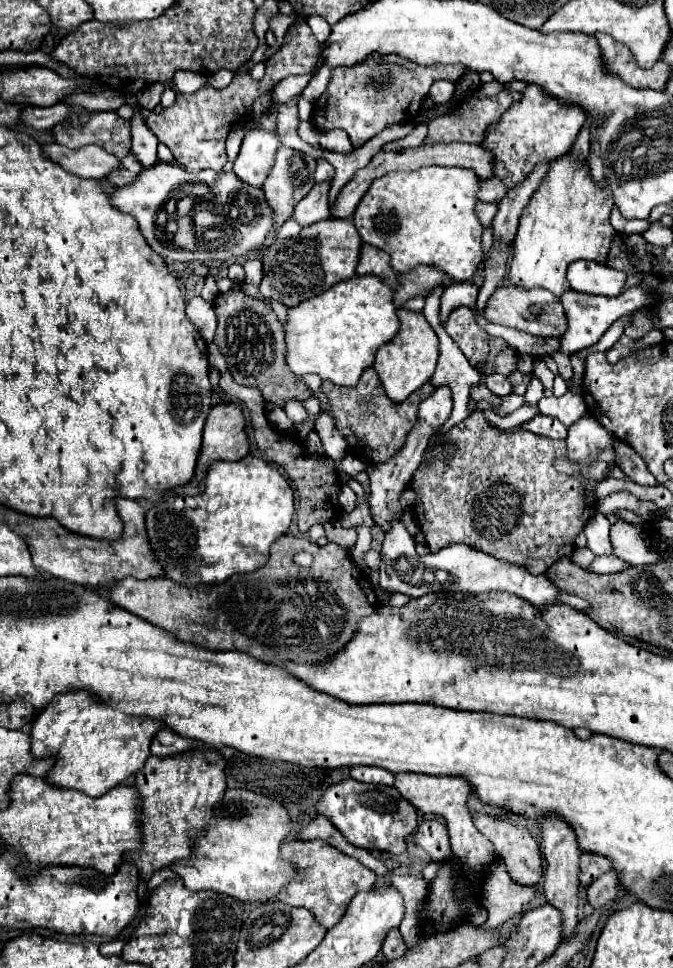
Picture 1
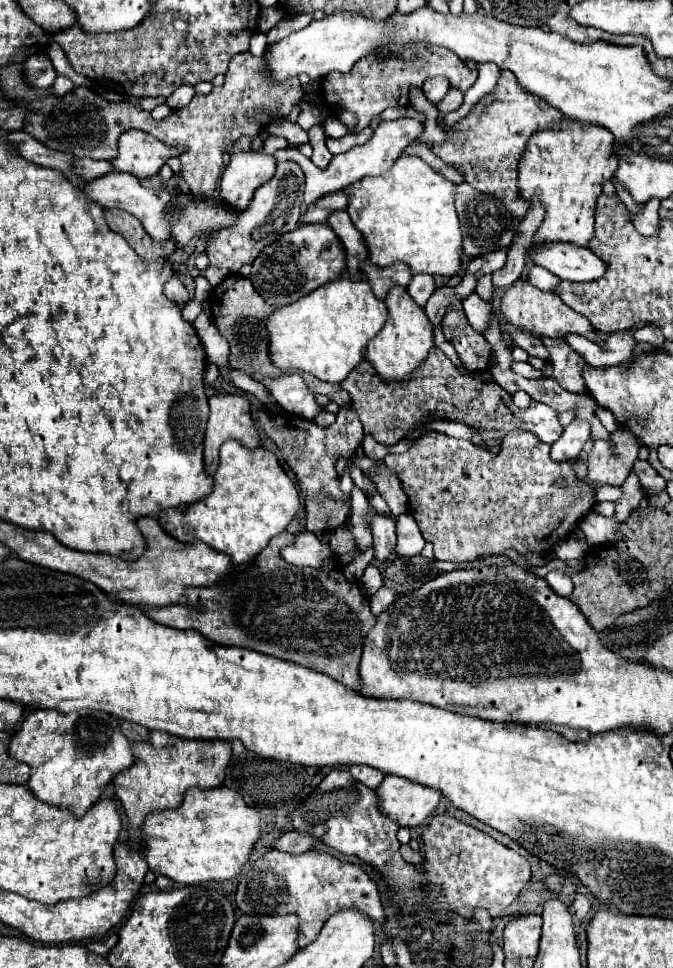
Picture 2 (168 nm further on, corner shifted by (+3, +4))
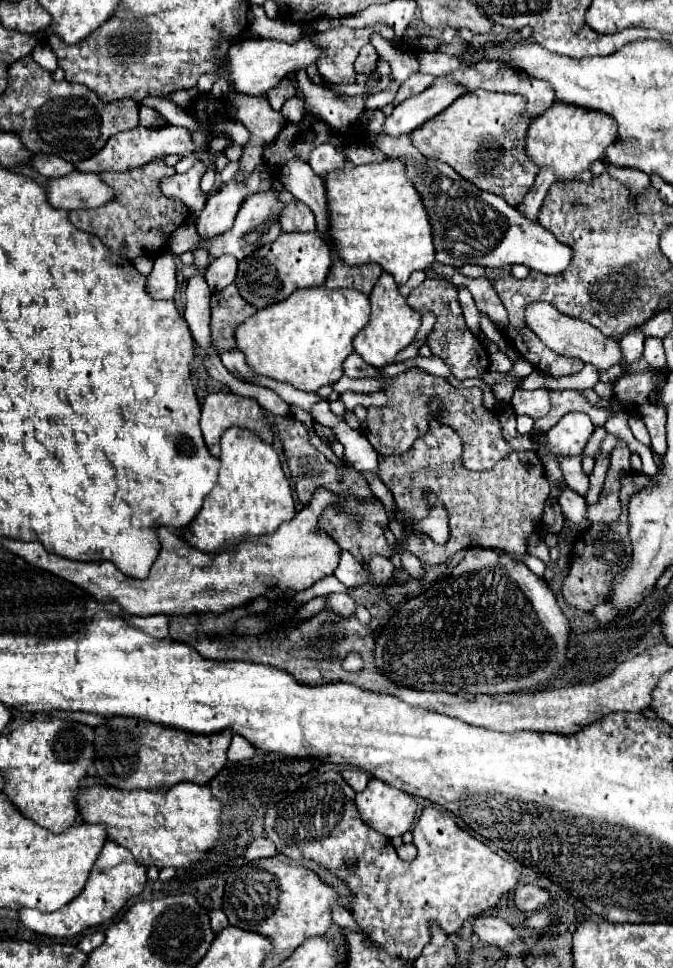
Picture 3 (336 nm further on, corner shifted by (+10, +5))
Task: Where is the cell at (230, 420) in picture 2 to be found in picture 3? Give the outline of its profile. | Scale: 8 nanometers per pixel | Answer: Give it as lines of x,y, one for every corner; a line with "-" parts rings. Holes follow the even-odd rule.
233,392
207,394
203,400
201,430
207,448
215,458
219,456
219,438
231,426
245,426
267,444
273,440
271,426
267,424
257,400

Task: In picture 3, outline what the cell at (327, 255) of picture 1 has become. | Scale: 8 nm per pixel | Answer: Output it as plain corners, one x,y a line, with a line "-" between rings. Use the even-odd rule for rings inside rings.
285,232
271,244
261,246
239,262
237,290
255,308
267,308
289,298
299,288
321,286
329,274
331,248
319,232

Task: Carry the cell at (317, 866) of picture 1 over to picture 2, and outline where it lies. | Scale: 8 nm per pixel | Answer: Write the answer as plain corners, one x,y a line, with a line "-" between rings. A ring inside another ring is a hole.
312,849
300,855
292,855
292,853
282,853
282,851
268,851
264,853
260,859
256,859
248,871
244,871
240,875
238,881
238,891
236,891
236,905
244,915
288,915
294,913
298,917
298,949
304,949
308,943
312,943
316,939
316,935
320,933
322,925
338,911
342,909
362,909
366,915
372,915
374,921
384,925
384,911
380,905
380,895
378,895
378,887
376,881
372,881
368,877
368,873
360,867
360,865
350,865
344,863
336,857
330,857
328,853
320,851
320,849

